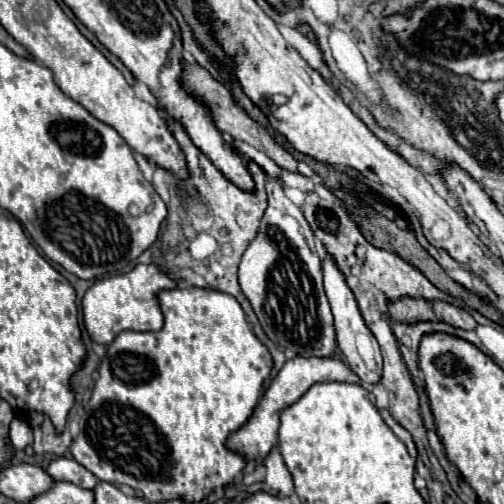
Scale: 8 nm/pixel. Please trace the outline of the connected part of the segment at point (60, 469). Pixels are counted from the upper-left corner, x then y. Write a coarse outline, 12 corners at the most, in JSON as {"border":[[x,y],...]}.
{"border":[[56,458],[48,470],[66,480],[94,490],[98,478],[74,458]]}

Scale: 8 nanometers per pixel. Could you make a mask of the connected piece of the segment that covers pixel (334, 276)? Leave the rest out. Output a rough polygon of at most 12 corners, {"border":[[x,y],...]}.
{"border":[[324,254],[324,290],[336,340],[362,382],[382,374],[378,342],[332,254]]}

